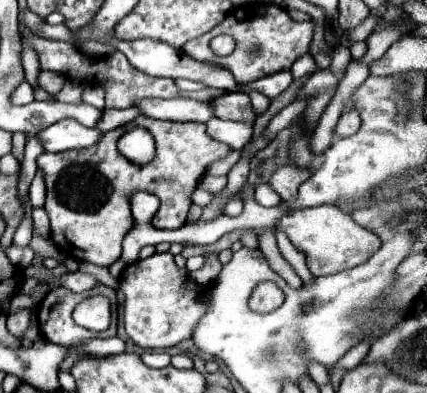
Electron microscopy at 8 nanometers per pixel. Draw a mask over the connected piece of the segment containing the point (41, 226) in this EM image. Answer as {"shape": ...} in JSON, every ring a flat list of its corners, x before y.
{"shape":[[34,209,32,211,34,217,34,231,42,237,42,239,50,239,50,223,48,223,48,215,44,209]]}

